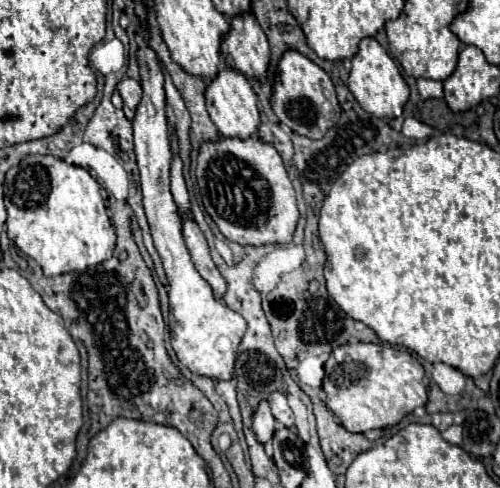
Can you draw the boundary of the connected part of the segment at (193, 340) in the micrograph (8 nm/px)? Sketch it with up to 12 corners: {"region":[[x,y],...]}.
{"region":[[140,45],[132,121],[140,189],[170,295],[170,337],[194,375],[228,381],[246,321],[214,301],[170,193],[156,53]]}

